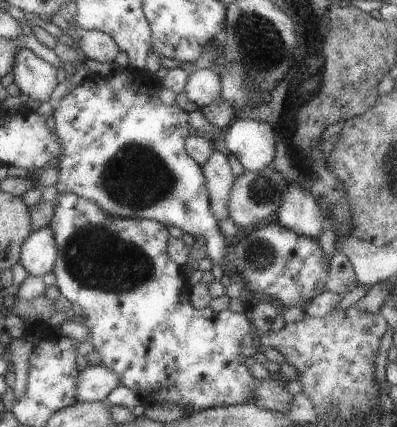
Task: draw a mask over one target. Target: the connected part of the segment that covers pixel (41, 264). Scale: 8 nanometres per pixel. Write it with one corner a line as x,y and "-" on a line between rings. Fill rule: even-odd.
49,228
33,231
23,243
20,263
32,277
44,277
53,272
59,256
54,232

